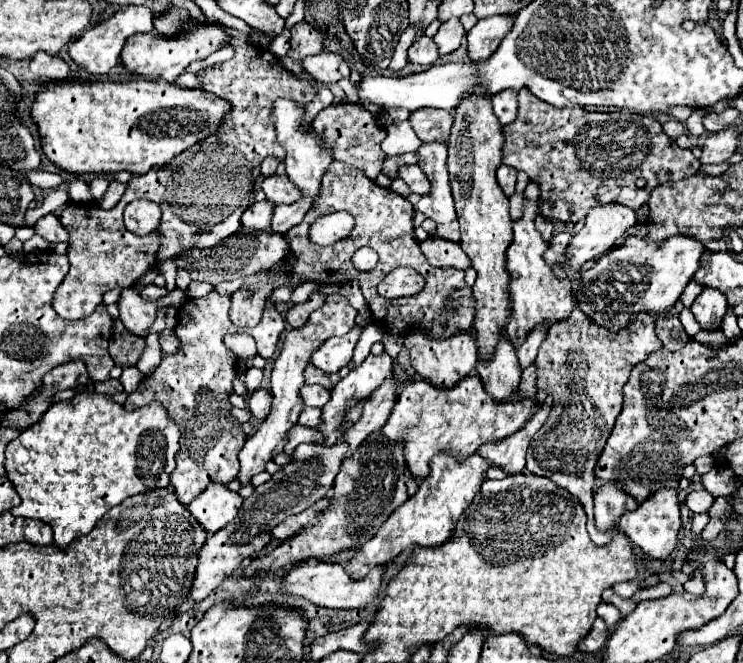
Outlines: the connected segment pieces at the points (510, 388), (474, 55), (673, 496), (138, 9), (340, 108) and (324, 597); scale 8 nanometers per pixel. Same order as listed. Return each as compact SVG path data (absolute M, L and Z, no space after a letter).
M500 338L494 356L490 362L478 362L478 376L484 384L484 390L494 402L508 402L520 382L520 366L516 350L508 338Z
M490 16L490 18L478 20L476 26L466 34L468 58L472 62L490 58L490 54L494 54L502 38L512 28L512 24L514 24L514 18L502 18L502 16Z
M658 490L642 502L634 512L624 514L618 522L618 530L622 530L628 540L638 546L644 554L656 560L666 560L676 548L678 530L680 530L680 506L678 506L678 490Z
M126 6L126 8L118 10L116 14L112 14L108 20L104 20L102 24L86 30L76 42L72 42L68 46L68 56L80 68L84 68L88 74L94 74L94 76L108 74L118 64L118 58L120 58L120 52L122 52L124 42L132 34L138 34L138 32L146 34L146 32L152 32L152 30L154 30L154 24L152 24L150 10L146 10L144 6Z
M346 102L346 104L324 108L312 120L312 128L322 138L322 146L332 152L334 160L356 166L370 180L374 180L380 174L382 164L386 160L386 154L380 150L380 142L386 138L386 128L362 105Z
M306 562L302 566L292 568L280 586L282 594L288 596L298 596L310 600L314 606L324 606L324 608L338 608L338 610L348 610L348 608L360 608L368 602L374 602L378 596L378 588L382 582L384 568L380 566L378 570L370 570L370 574L358 582L352 582L344 570L342 564L332 564L332 562Z

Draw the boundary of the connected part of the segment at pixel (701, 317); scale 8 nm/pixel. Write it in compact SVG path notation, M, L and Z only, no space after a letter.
M704 288L690 310L702 330L720 330L726 314L726 298L722 298L720 290Z

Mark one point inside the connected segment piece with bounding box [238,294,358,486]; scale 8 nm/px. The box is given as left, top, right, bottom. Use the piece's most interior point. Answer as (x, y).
(335, 319)

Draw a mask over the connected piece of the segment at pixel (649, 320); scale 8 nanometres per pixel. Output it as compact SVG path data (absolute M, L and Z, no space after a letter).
M576 306L566 322L556 322L548 330L536 356L538 392L534 396L534 412L548 396L554 398L554 404L550 408L548 420L530 440L526 470L552 480L558 488L580 500L587 516L589 537L598 546L610 543L613 535L611 531L600 532L594 523L594 466L622 410L622 386L628 382L632 368L662 348L654 326L656 316L638 314L628 328L612 334L596 326Z

